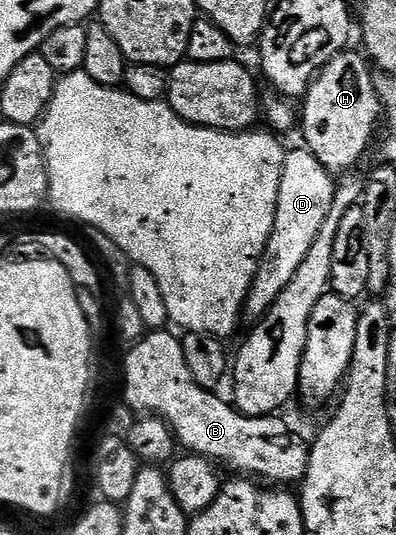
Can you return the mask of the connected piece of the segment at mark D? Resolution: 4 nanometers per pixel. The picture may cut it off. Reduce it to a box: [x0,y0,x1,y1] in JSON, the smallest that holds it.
[244,148,335,322]

